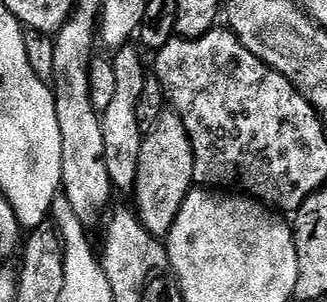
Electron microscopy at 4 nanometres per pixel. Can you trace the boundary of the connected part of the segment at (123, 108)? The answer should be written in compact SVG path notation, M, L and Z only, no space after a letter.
M126 44L112 55L113 72L115 74L115 92L111 96L111 104L100 111L101 127L103 128L103 160L107 164L107 176L113 181L118 191L132 191L139 170L139 152L143 127L137 122L137 101L143 88L147 71L137 55L138 47Z

